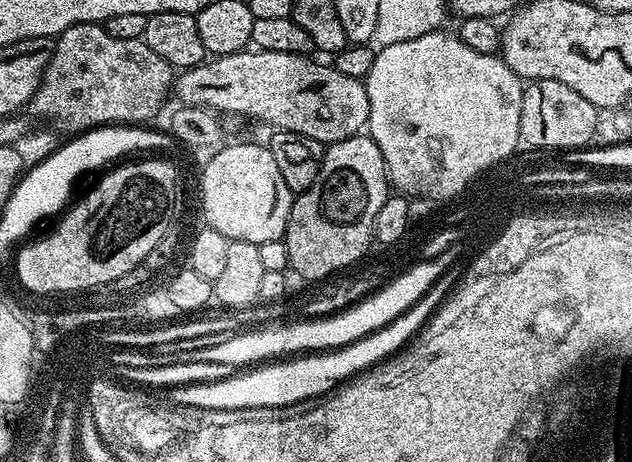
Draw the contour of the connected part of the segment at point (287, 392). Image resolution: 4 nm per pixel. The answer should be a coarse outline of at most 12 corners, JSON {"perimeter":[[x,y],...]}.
{"perimeter":[[440,277],[365,348],[264,372],[236,370],[161,387],[162,401],[207,410],[304,404],[397,353],[453,291]]}

